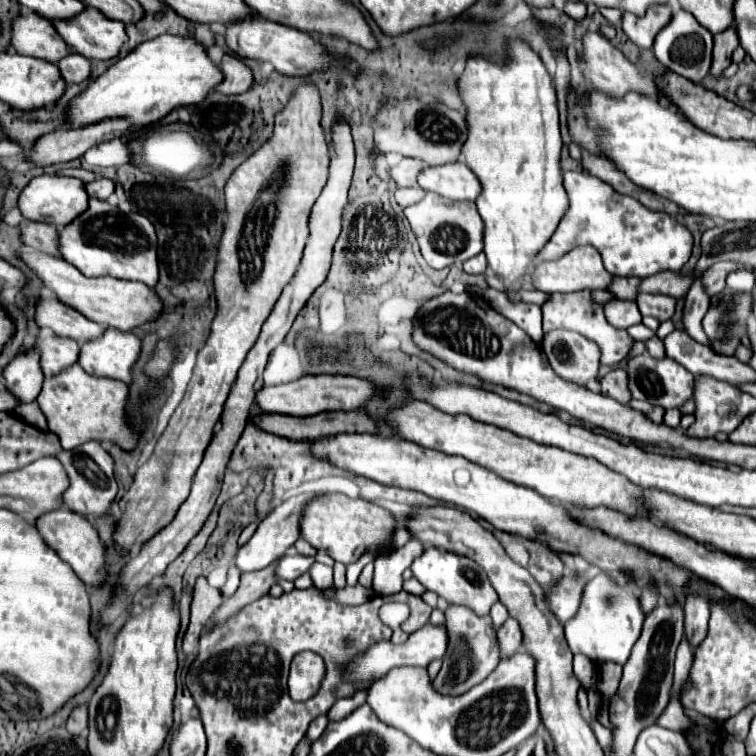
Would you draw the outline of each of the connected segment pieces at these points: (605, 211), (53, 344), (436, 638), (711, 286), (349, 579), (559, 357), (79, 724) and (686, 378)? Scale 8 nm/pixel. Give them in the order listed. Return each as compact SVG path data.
M567 171L563 173L563 187L569 197L569 209L561 217L555 233L551 239L545 243L545 247L535 255L535 261L555 261L567 255L571 249L581 247L581 245L591 245L595 247L601 257L603 265L609 273L619 275L619 277L649 277L659 271L681 271L681 267L689 261L691 249L693 249L693 235L685 225L681 225L675 217L659 211L651 211L639 201L617 193L609 183L587 175L587 173L577 173L577 171Z
M39 333L35 339L35 347L41 349L41 367L45 377L57 375L65 367L71 367L79 359L79 343L73 339L63 339L49 333Z
M427 623L419 631L411 633L409 639L401 645L393 645L391 641L383 641L373 645L367 653L359 655L345 671L345 679L359 683L359 681L377 681L381 679L391 667L401 667L401 665L415 665L415 667L427 667L433 659L441 659L447 649L447 629L445 625L431 625Z
M715 263L715 267L709 267L703 273L703 289L709 297L717 297L719 291L725 289L725 277L729 271L741 269L737 263Z
M369 551L369 553L365 553L357 563L351 563L351 565L347 565L346 568L346 583L347 585L357 585L359 573L361 573L361 569L367 565L367 563L373 563L373 551Z
M561 329L551 331L545 335L541 349L561 379L569 379L577 385L587 385L587 381L597 379L599 347L587 337Z
M75 707L69 721L67 721L67 731L71 735L81 735L87 729L87 707Z
M633 357L627 363L627 375L629 375L629 387L631 387L631 395L633 399L645 399L651 405L661 405L665 409L679 409L685 401L689 401L693 397L693 383L695 377L679 367L679 363L675 363L673 359L653 359L653 357Z

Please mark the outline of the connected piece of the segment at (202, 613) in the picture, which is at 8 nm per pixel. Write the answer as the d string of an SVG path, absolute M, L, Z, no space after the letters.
M199 577L195 581L193 587L193 601L191 601L191 621L189 621L189 629L183 637L183 651L193 651L193 647L197 645L205 623L209 621L209 617L213 615L213 611L223 603L223 595L219 589L211 587L207 583L205 577Z

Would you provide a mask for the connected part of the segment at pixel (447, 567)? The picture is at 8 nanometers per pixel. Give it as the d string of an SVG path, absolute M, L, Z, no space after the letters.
M429 547L429 549L425 549L425 553L419 559L413 561L411 571L429 591L435 591L449 605L469 607L471 611L475 611L481 617L489 615L489 609L493 607L493 603L499 601L499 595L491 587L485 571L473 559L465 559L463 555L453 555L453 553L443 555L441 549Z

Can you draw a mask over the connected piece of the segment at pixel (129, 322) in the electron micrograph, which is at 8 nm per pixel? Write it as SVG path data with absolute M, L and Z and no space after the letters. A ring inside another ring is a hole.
M23 247L21 259L41 277L43 285L51 289L65 305L77 309L87 319L119 329L119 331L131 331L135 327L141 327L145 323L151 323L163 313L163 303L159 301L159 295L137 281L123 281L115 277L85 277L77 267L67 263L65 259L51 257L51 255L39 255L39 251L31 251L29 247Z

